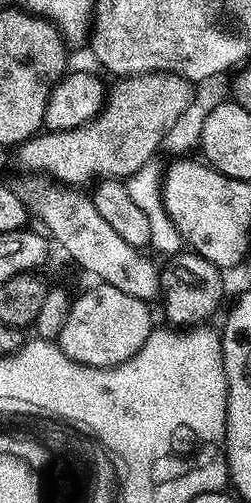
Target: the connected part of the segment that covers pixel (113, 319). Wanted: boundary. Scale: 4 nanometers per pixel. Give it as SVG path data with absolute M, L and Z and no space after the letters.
M95 284L92 290L85 291L80 298L76 297L72 301L71 311L65 320L65 328L61 328L57 344L65 352L65 356L86 366L116 366L127 362L139 351L141 344L145 344L145 340L153 329L149 307L151 306L146 301L129 296L128 293L121 292L119 288Z

